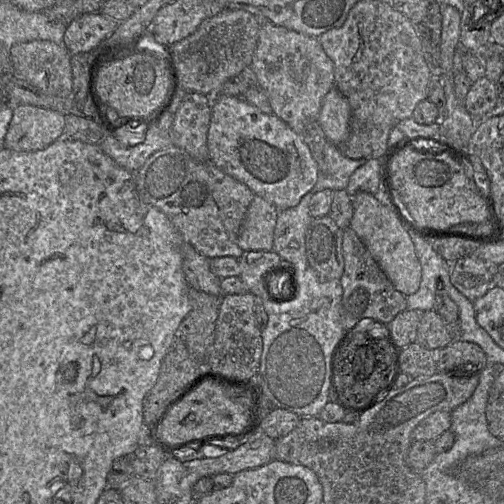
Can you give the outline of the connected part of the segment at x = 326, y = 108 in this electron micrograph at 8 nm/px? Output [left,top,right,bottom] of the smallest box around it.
[317,87,351,145]

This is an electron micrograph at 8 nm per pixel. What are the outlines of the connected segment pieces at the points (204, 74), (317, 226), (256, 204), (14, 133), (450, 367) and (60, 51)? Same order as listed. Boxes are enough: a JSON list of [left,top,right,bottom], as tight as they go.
[[167,9,260,100],[305,214,344,280],[237,195,278,251],[4,105,65,152],[433,340,488,376],[9,40,72,97]]

